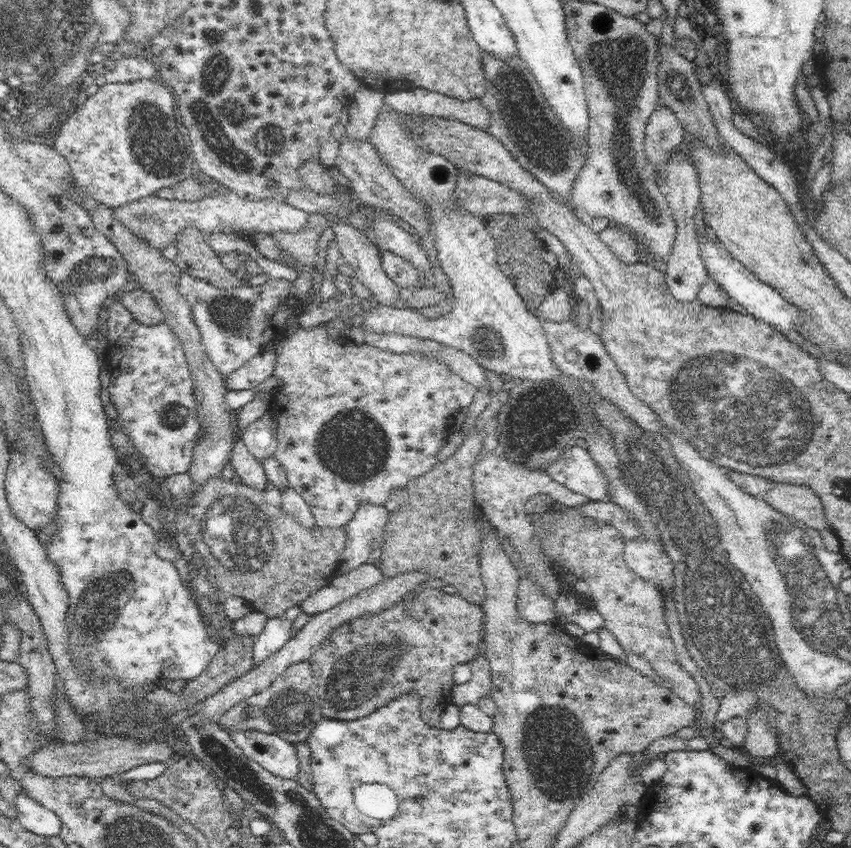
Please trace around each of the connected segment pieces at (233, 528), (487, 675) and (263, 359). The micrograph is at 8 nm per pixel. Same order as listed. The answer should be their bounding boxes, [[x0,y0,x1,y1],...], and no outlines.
[[174,475,346,619],[452,657,492,707],[225,350,277,390]]

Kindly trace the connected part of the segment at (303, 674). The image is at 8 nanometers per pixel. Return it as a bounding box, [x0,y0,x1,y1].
[217,661,321,742]

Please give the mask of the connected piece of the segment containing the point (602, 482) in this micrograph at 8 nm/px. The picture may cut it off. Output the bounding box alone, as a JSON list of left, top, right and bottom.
[544,447,610,501]

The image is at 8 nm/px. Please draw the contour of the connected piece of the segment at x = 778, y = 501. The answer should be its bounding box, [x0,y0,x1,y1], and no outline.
[765,482,829,530]

